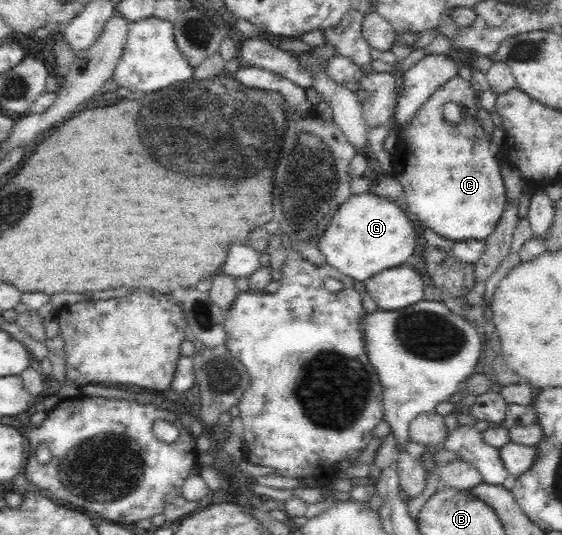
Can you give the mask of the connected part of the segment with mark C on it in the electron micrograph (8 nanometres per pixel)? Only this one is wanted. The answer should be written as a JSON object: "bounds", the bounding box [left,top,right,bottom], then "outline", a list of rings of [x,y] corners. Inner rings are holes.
{"bounds":[391,74,507,241],"outline":[[[458,74],[454,75],[432,93],[432,96],[401,130],[400,144],[391,155],[391,173],[402,185],[409,219],[422,222],[424,226],[432,228],[436,234],[453,241],[485,240],[492,234],[503,210],[507,207],[502,174],[498,161],[494,157],[495,146],[489,141],[489,136],[479,123],[475,121],[478,109],[479,105],[470,81]],[[446,102],[454,102],[460,106],[462,121],[458,124],[444,121],[442,111]]]}

